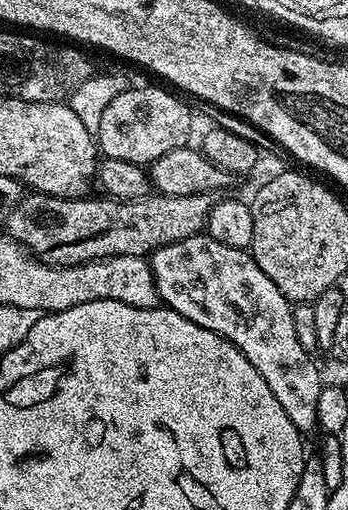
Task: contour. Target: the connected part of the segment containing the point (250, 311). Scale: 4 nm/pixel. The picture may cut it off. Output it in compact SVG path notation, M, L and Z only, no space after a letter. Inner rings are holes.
M206 232L186 236L186 240L178 240L178 244L166 244L158 248L150 255L152 271L154 272L154 284L158 288L161 303L167 309L186 316L186 320L194 320L207 330L213 330L218 336L233 342L254 364L258 376L266 380L270 392L282 404L282 412L290 416L290 424L300 431L301 435L308 436L311 430L317 429L318 420L318 392L322 385L320 370L316 367L313 355L302 348L298 341L298 332L294 332L294 316L292 315L293 303L288 301L282 292L278 292L274 280L258 268L258 264L252 259L247 249L239 250L230 244L222 244L222 240L214 240Z

